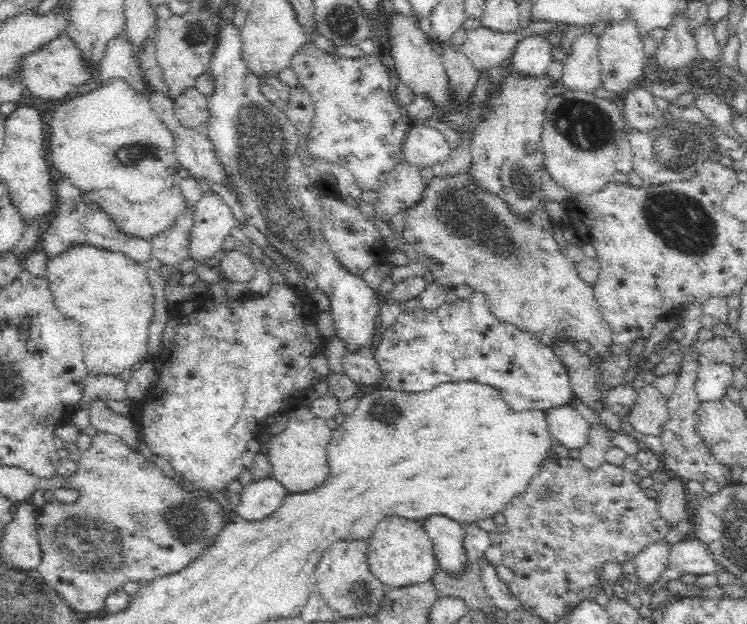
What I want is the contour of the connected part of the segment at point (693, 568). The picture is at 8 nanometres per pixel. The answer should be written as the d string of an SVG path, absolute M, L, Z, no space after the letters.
M693 536L671 545L669 562L696 576L716 573L720 569L708 545Z

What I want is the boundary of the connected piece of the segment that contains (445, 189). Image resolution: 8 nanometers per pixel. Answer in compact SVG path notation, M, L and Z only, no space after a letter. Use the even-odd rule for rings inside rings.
M469 175L443 179L435 177L423 190L421 201L404 213L404 219L403 239L418 252L420 261L434 276L434 282L442 285L444 290L467 283L473 289L484 291L497 318L532 332L550 348L556 344L556 334L567 332L567 336L575 342L590 342L599 358L609 354L613 342L612 330L600 315L593 287L580 280L575 262L554 239L555 223L544 211L544 205L530 216L530 224L529 221L519 222L499 198L474 188Z

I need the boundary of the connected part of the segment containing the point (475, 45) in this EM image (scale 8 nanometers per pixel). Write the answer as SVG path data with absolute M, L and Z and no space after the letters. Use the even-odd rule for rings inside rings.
M479 26L468 31L462 51L480 73L500 66L515 49L517 42L530 36L523 27L517 32L502 33Z

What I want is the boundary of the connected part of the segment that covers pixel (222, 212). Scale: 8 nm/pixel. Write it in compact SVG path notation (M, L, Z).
M206 193L196 202L194 228L190 232L190 258L200 262L219 257L224 238L237 226L238 220L224 202L214 193Z

